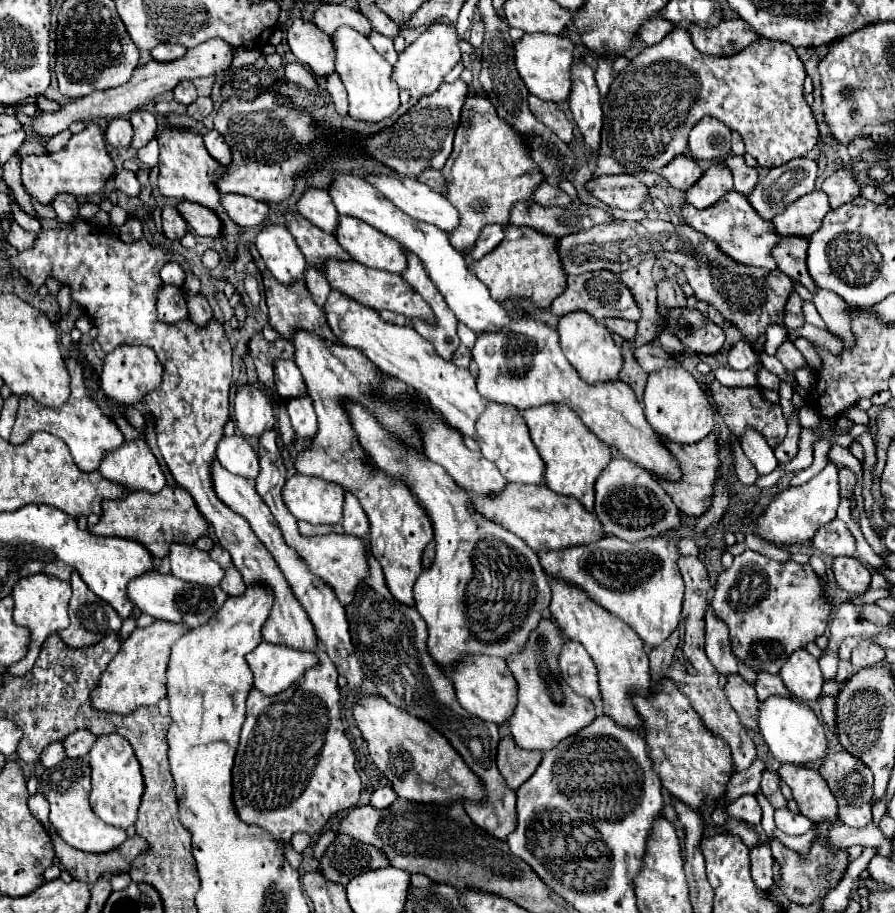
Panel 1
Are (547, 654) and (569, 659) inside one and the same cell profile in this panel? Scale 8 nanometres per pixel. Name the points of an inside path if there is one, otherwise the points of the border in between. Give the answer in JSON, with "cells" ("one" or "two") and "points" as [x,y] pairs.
{"cells":"two","points":[[565,639],[561,654],[559,655],[559,673],[566,679],[568,686],[576,694],[597,703]]}

